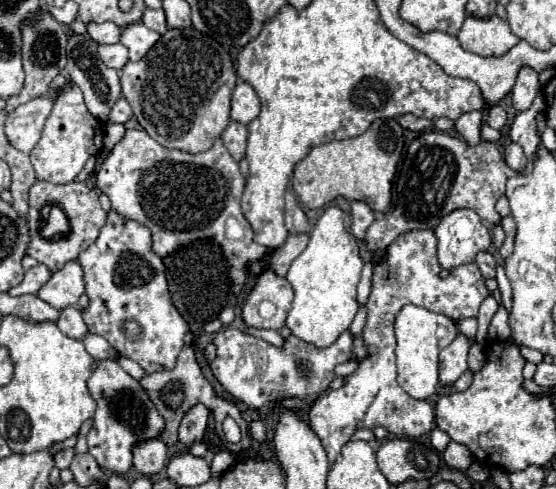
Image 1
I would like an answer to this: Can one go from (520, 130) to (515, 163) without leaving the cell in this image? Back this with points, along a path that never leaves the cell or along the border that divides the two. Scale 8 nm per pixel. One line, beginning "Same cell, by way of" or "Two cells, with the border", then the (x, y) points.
Two cells, with the border (512, 142), (519, 144), (523, 148), (524, 154), (529, 159)

